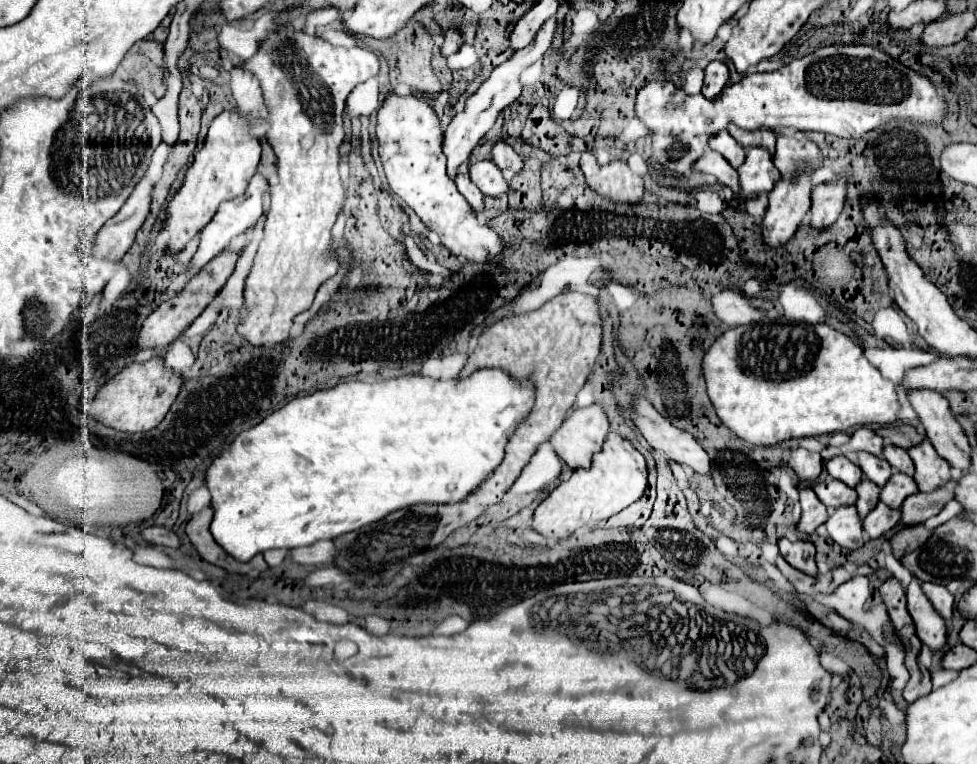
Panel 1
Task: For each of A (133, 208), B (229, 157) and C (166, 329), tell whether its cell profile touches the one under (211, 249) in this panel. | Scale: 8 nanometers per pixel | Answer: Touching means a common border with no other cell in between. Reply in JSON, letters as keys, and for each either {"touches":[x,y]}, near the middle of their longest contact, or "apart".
{"A":"apart","B":{"touches":[228,200]},"C":{"touches":[212,259]}}

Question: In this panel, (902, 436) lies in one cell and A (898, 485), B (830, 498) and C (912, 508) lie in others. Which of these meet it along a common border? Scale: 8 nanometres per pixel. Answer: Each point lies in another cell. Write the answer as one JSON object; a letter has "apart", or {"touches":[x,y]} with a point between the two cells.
{"A":"apart","B":"apart","C":"apart"}

